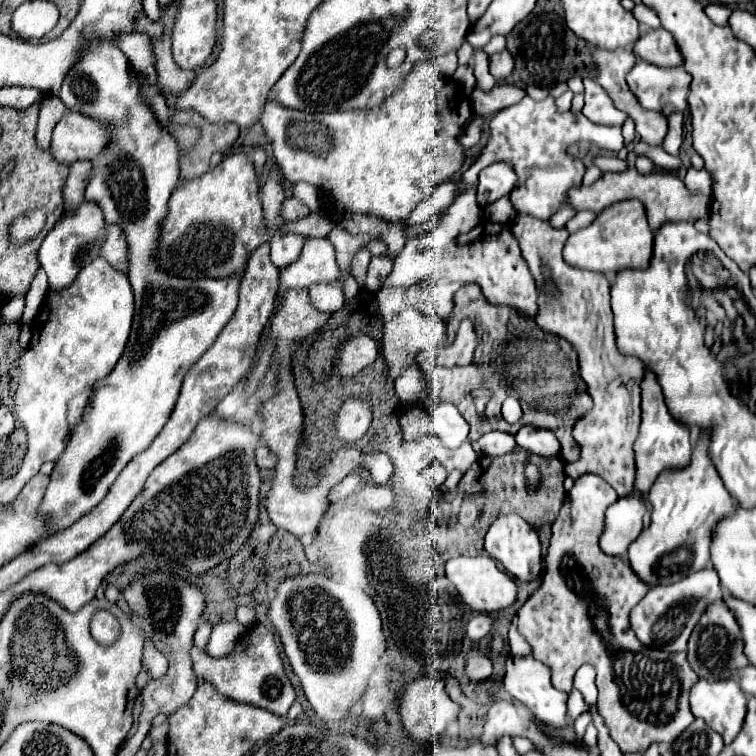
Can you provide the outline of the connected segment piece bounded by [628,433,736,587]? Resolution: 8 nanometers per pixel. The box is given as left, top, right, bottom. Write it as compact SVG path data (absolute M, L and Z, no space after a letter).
M700 433L694 445L692 463L684 469L670 469L660 473L646 499L652 503L650 525L642 529L636 541L628 547L628 561L632 571L648 587L668 585L684 579L688 573L706 569L710 563L710 529L724 515L734 513L736 503L724 489L714 465L708 459L708 437Z

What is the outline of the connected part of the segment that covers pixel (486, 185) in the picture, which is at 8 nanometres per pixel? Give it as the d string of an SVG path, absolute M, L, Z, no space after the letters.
M492 163L480 171L478 203L494 203L496 199L510 195L516 187L516 171L508 163Z

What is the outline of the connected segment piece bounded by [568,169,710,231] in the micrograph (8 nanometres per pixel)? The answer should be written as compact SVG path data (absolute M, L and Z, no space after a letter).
M626 169L622 173L604 173L594 185L590 187L578 187L568 191L568 203L572 207L580 209L596 209L596 213L600 213L600 209L606 209L608 205L614 205L616 201L626 201L628 197L636 197L638 201L644 201L644 209L648 213L648 223L652 225L652 231L658 231L660 225L672 221L690 221L696 223L700 219L704 219L708 215L708 207L710 207L710 197L704 193L692 193L682 179L678 179L672 173L648 173L642 175L636 169Z

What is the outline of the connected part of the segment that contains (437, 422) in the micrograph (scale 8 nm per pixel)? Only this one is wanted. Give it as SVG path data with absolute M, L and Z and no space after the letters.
M438 401L430 409L430 429L446 447L458 447L468 437L468 423L448 401Z

